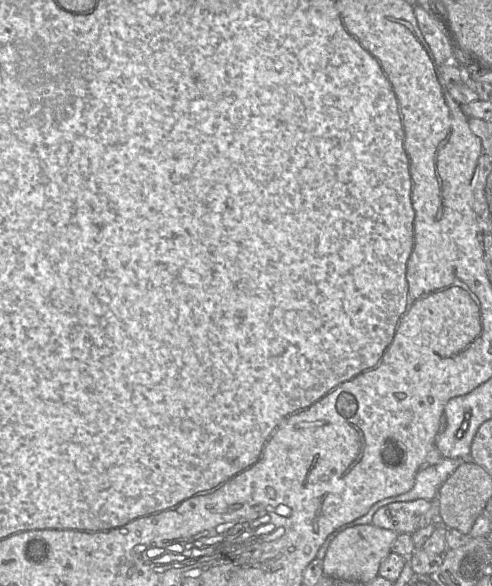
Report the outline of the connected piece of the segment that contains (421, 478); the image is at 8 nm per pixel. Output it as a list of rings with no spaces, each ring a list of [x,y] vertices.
[[[442,458],[441,461],[433,466],[422,467],[416,475],[416,480],[413,488],[407,493],[389,497],[375,503],[370,510],[362,517],[345,525],[341,531],[356,525],[372,525],[374,514],[381,507],[393,502],[409,502],[417,499],[425,499],[428,501],[435,501],[441,485],[448,479],[448,477],[469,458]]]

